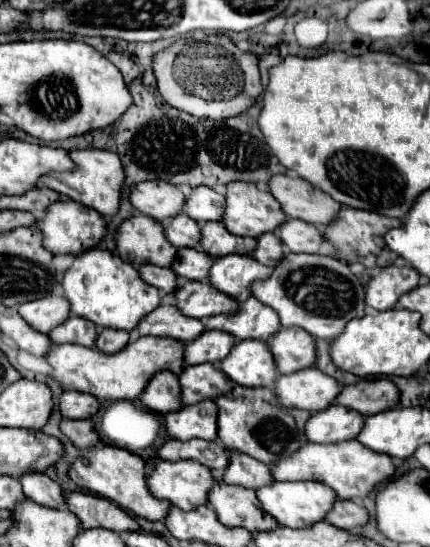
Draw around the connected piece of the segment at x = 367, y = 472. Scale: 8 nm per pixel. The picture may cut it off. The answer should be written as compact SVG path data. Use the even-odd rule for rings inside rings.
M356 439L328 443L328 445L304 443L304 447L294 451L294 455L290 455L288 459L270 463L268 467L272 471L274 481L302 481L302 479L320 481L332 487L338 499L352 499L352 501L366 497L376 483L382 483L394 475L394 465L388 455L372 453L368 447L360 445Z

